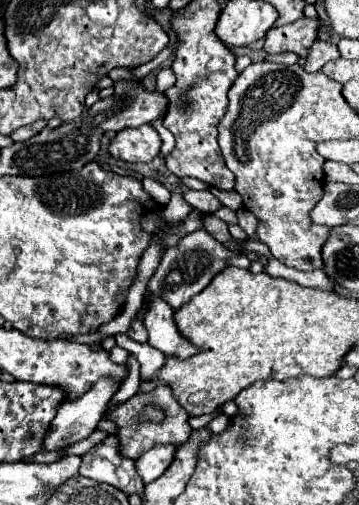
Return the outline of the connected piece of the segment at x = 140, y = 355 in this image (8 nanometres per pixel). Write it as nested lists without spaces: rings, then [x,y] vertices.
[[[117,334],[115,340],[117,340],[117,346],[129,350],[129,354],[133,354],[139,360],[139,364],[141,364],[141,382],[149,382],[149,380],[157,378],[157,374],[159,374],[157,370],[161,370],[163,364],[165,364],[165,354],[157,352],[147,342],[145,344],[133,342],[127,334]]]

